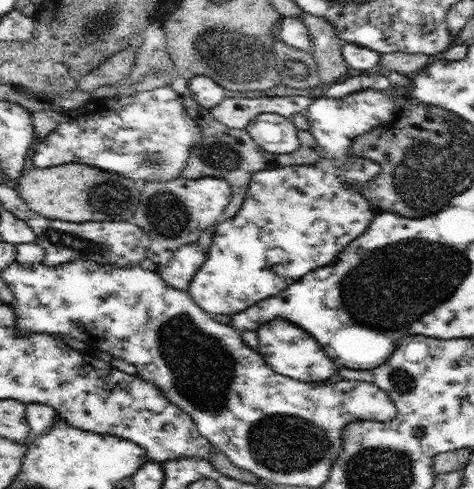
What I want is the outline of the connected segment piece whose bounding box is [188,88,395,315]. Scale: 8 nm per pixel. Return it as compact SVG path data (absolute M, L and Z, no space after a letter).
M392 88L385 91L356 91L340 98L318 97L303 113L310 126L310 133L322 147L324 158L311 165L262 169L255 172L247 188L244 202L236 216L219 221L207 259L196 272L188 292L192 300L206 313L232 315L246 310L258 300L270 298L300 281L306 272L330 265L337 255L367 231L378 210L361 193L363 184L379 173L380 165L359 156L351 156L351 146L357 136L370 132L374 127L392 120L395 94Z

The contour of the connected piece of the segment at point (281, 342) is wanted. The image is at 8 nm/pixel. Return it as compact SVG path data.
M284 318L270 320L258 330L258 352L274 372L303 383L323 382L334 374L334 364L320 344L308 336L308 332L296 328L296 324L290 324Z

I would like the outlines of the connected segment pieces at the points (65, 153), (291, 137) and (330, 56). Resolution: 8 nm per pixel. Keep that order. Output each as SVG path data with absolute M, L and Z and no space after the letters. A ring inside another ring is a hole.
M168 85L160 86L153 91L138 91L133 95L116 99L92 96L76 110L64 112L63 121L47 136L34 143L33 165L38 168L82 162L88 166L96 166L102 171L110 171L116 175L132 179L139 184L152 181L167 181L180 177L188 162L190 151L202 138L196 121L188 116L182 99Z
M278 113L258 114L245 129L258 146L275 155L293 153L300 144L297 133L299 128L294 125L292 119Z
M303 11L300 18L309 30L310 42L312 43L312 54L318 64L319 79L322 83L336 83L346 77L349 67L346 65L342 56L342 45L344 41L336 34L336 29L324 18L314 16L309 12Z

